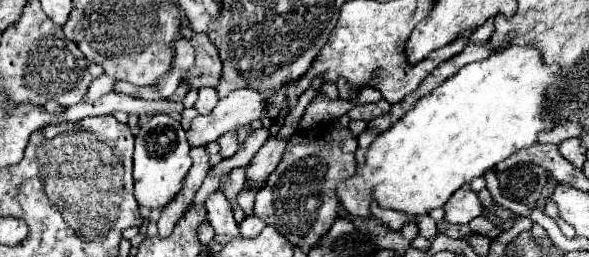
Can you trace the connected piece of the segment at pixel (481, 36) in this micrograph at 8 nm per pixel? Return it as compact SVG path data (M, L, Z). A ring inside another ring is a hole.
M490 18L473 32L469 40L469 44L483 44L487 42L494 29L494 18Z

